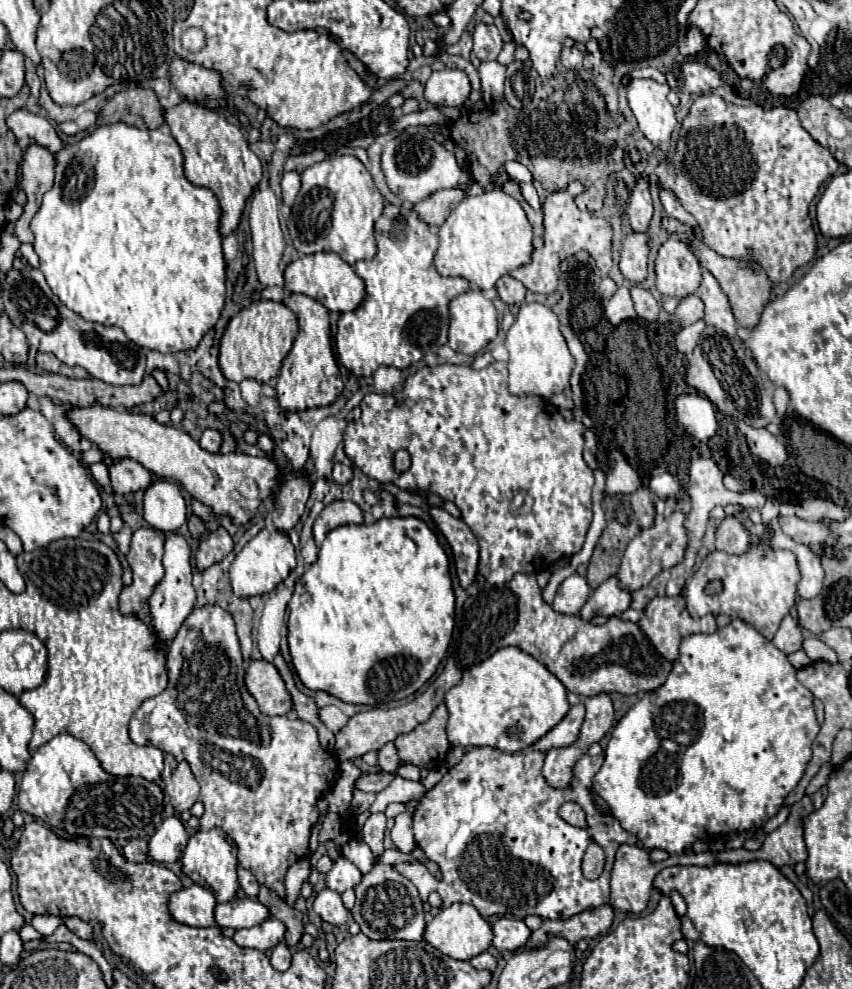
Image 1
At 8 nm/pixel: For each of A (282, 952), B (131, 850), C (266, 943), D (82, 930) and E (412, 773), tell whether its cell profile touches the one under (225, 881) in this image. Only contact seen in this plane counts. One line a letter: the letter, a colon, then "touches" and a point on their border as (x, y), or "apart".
A: apart
B: apart
C: apart
D: apart
E: apart

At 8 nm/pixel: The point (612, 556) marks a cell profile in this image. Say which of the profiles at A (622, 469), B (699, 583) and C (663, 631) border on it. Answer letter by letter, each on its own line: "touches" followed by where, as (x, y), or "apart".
A: touches (625, 493)
B: apart
C: apart

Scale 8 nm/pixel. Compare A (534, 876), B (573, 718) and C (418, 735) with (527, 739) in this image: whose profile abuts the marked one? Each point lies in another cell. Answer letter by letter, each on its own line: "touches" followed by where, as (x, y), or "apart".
A: touches (502, 749)
B: touches (551, 728)
C: touches (446, 724)

